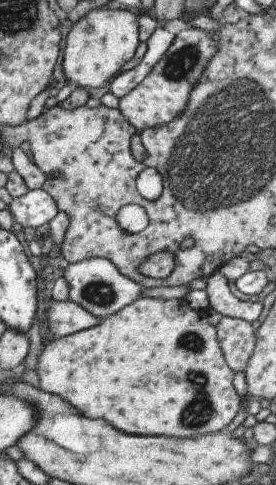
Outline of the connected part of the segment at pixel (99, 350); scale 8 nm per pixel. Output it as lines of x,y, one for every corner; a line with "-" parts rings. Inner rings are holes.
143,296
122,307
117,313
105,318
100,324
97,323
93,327
88,327
71,335
55,338
48,345
44,345
35,369
39,378
38,388
62,397
71,408
75,408
81,415
88,418
105,419
109,425
113,425
115,429
119,429
123,433
167,435
167,437
179,438
194,438
203,434
220,432
235,417
235,413
239,409
240,398
231,384
233,372
225,363
215,335
215,327
207,323
204,312
194,312
185,303
179,303
177,299
162,300

